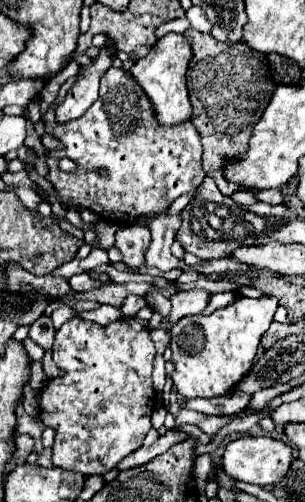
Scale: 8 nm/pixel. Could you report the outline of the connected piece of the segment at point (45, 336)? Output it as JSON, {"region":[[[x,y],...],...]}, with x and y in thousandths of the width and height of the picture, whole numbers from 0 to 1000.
{"region":[[[128,631],[128,639],[108,639],[95,651],[95,671],[134,687],[141,695],[167,695],[174,691],[174,671],[180,671],[180,655],[167,643],[167,631]]]}

